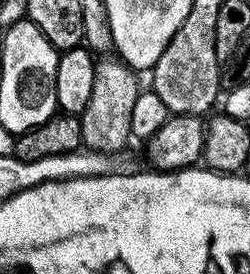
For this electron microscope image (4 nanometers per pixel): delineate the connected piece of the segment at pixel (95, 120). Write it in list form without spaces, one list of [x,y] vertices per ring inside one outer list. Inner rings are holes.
[[[96,61],[93,72],[93,96],[85,104],[83,113],[78,115],[81,124],[83,146],[96,150],[99,154],[115,154],[131,138],[131,117],[136,117],[137,107],[141,102],[140,75],[132,70],[126,62]]]

